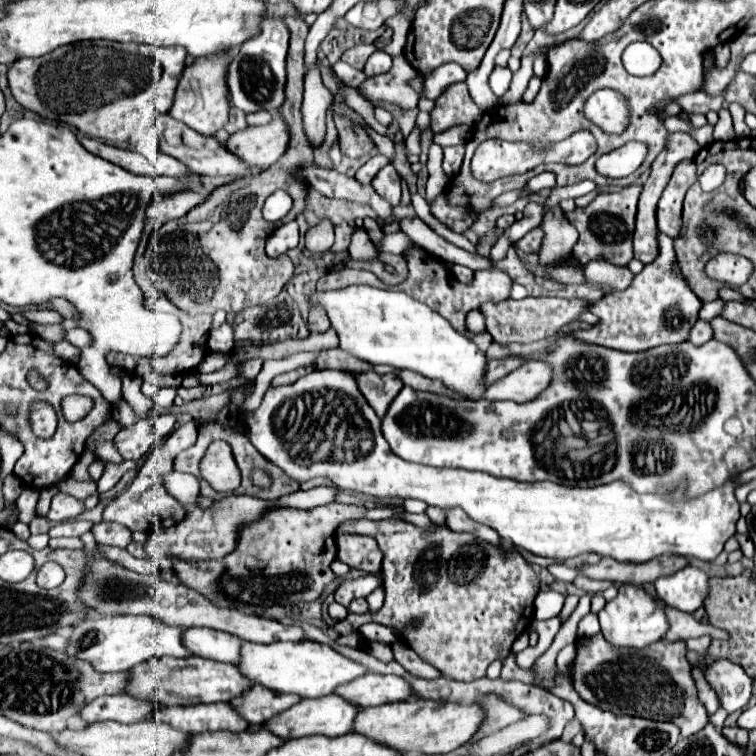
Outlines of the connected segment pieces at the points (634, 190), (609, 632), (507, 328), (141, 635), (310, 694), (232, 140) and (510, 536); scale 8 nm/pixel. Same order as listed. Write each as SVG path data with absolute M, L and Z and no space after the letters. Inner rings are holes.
M627 186L615 194L597 194L585 208L575 208L567 212L565 218L577 228L579 240L573 246L573 256L587 264L589 260L607 260L615 266L625 266L633 258L633 244L631 236L635 230L635 214L637 214L637 200L641 194L641 186Z
M631 584L621 586L617 598L605 604L605 608L599 612L599 622L605 640L617 648L645 648L665 638L665 632L669 628L663 608L641 586L631 586Z
M541 296L541 298L523 298L523 300L513 300L507 298L497 304L485 304L481 306L485 318L487 318L487 332L497 340L499 344L509 344L509 342L535 342L541 338L549 338L555 332L563 330L569 322L579 320L579 314L589 308L591 302L573 298L573 300L563 300L563 298L551 298L551 296Z
M109 616L109 618L85 618L77 622L69 634L65 654L87 660L97 672L125 672L153 656L187 658L191 652L181 642L181 628L157 622L151 616Z
M301 640L301 642L273 642L273 644L241 644L241 660L237 662L239 672L255 684L261 684L273 692L299 694L301 698L319 698L333 694L335 686L351 682L365 674L365 666L337 654L331 646Z
M275 116L267 126L249 126L229 136L225 148L247 166L269 168L287 150L289 130L285 122Z
M313 370L311 374L299 378L295 384L269 388L265 392L261 406L247 418L247 438L257 448L257 452L261 452L269 462L279 466L289 478L297 482L325 476L341 490L359 492L381 500L415 498L443 510L461 508L475 522L497 530L497 534L501 534L505 542L513 542L517 548L525 548L537 556L547 556L555 560L567 560L583 552L597 552L601 556L613 556L615 560L621 562L645 562L649 558L667 552L711 562L721 554L727 538L735 534L735 524L739 520L739 510L737 510L739 504L733 494L735 490L733 480L725 482L725 486L719 486L717 490L711 490L709 494L693 502L681 500L683 486L675 492L675 502L665 502L661 496L637 494L625 482L611 482L597 488L569 488L555 482L525 484L517 480L495 478L485 472L473 472L463 468L435 468L401 460L391 452L389 444L385 442L379 422L381 420L375 416L371 406L365 402L363 394L357 390L355 378L351 374L345 374L341 370ZM333 390L343 392L355 400L357 412L361 412L361 416L365 418L363 424L373 434L375 444L361 458L357 458L353 450L355 440L359 440L359 432L339 430L337 418L333 418L333 404L337 404L337 394ZM307 400L311 402L311 412L303 414L303 418L311 416L311 420L317 420L319 428L321 426L327 428L325 430L327 436L331 434L337 436L337 440L331 438L323 440L323 452L309 450L313 458L309 454L293 452L291 442L279 436L275 426L275 416L285 414L285 410L289 410L291 406L295 416L291 434L293 438L297 434L295 440L303 442L305 438L299 436L299 426L297 426L297 404Z

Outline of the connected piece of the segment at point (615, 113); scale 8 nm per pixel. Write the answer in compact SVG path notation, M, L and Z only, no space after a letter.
M613 90L595 92L585 104L585 116L609 134L619 134L629 122L625 100Z

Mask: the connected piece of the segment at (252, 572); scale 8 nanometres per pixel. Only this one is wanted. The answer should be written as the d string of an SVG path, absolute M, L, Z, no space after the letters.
M339 502L315 506L311 510L277 506L275 510L265 510L257 520L241 524L237 550L225 558L227 570L221 576L223 592L241 602L265 608L319 598L325 586L335 578L329 568L337 558L335 530L341 520L361 518L363 510L363 506Z

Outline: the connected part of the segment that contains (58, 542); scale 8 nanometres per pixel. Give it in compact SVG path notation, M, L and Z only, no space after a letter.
M51 538L49 546L51 548L71 548L71 550L79 550L79 548L83 548L83 542L79 538Z

